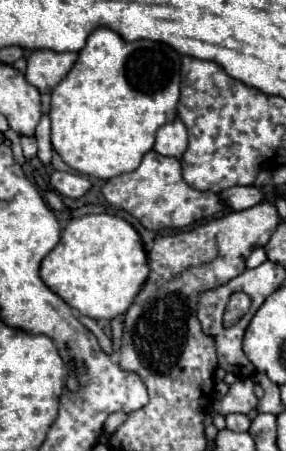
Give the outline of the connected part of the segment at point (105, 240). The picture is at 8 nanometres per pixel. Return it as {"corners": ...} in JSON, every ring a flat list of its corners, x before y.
{"corners":[[110,213,82,215,68,223,60,243,40,265,42,281,70,307,92,319,124,315,150,273,148,255,138,231,122,217]]}

